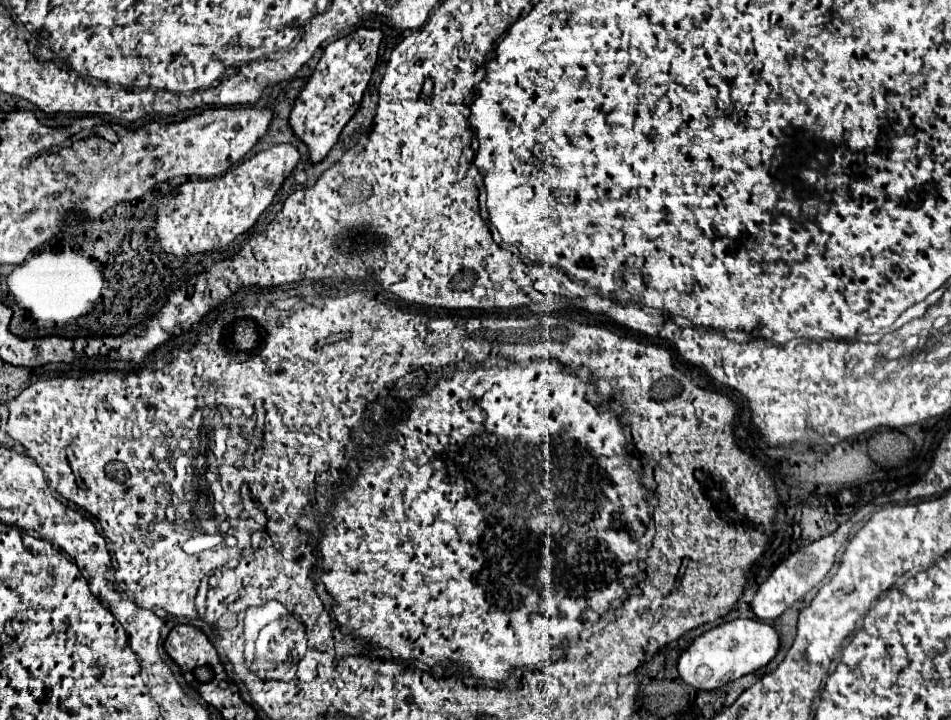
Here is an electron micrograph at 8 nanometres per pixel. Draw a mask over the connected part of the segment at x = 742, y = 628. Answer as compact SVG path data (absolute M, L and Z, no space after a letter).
M732 620L700 634L680 656L678 670L686 684L712 690L766 666L780 648L780 634L774 626L760 620Z

